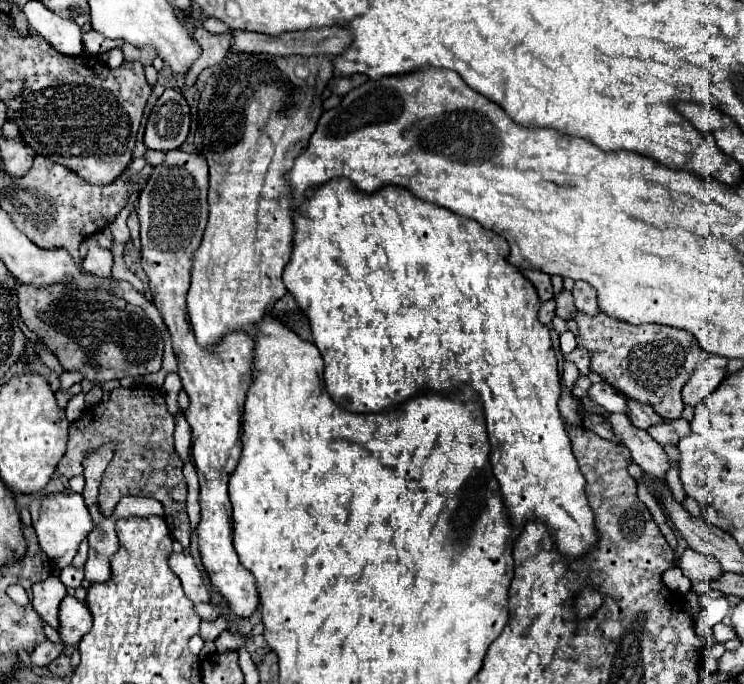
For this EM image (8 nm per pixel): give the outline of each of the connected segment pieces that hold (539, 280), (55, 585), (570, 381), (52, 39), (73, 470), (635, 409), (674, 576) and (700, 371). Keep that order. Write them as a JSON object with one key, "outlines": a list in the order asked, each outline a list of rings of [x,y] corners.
{"outlines":[[[[523,271],[523,275],[533,283],[533,287],[537,289],[537,295],[541,301],[549,301],[553,297],[553,287],[551,287],[551,281],[549,281],[549,275],[547,273],[539,273],[539,271]]],[[[51,575],[43,583],[33,585],[33,609],[53,629],[59,629],[59,605],[65,595],[65,585],[57,575]]],[[[565,361],[565,365],[563,365],[563,385],[565,385],[565,391],[571,393],[571,389],[573,389],[577,377],[579,377],[579,371],[577,371],[575,363]]],[[[27,1],[25,5],[21,5],[21,11],[25,13],[29,25],[41,37],[45,37],[53,49],[69,57],[81,55],[83,43],[79,35],[79,27],[73,21],[57,17],[39,1]]],[[[145,385],[131,389],[117,389],[107,401],[83,411],[81,419],[73,421],[69,427],[69,441],[57,471],[67,479],[83,473],[83,459],[89,451],[103,447],[103,443],[113,443],[115,453],[109,467],[103,473],[99,487],[99,509],[109,517],[123,495],[145,495],[163,503],[165,521],[173,537],[189,547],[191,525],[185,509],[187,483],[183,477],[183,461],[173,447],[173,415],[167,411],[163,393]]],[[[629,401],[629,409],[631,409],[629,419],[631,419],[631,423],[635,423],[639,429],[649,429],[651,425],[663,421],[663,419],[661,419],[651,407],[647,407],[647,405],[639,405],[639,403],[635,403],[635,401]]],[[[671,567],[671,569],[663,575],[663,583],[665,583],[671,591],[681,593],[681,595],[685,595],[685,593],[691,589],[691,581],[689,581],[683,573],[679,573],[675,567]]],[[[707,355],[697,365],[691,379],[685,383],[681,391],[683,403],[695,407],[701,399],[705,399],[711,391],[719,387],[719,383],[723,381],[723,375],[727,375],[727,359],[717,355]]]]}

